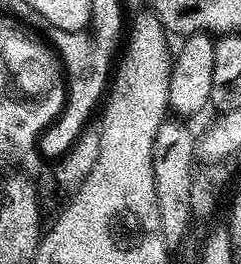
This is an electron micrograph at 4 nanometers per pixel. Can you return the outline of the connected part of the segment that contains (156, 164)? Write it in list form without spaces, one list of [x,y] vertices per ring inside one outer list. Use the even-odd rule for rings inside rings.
[[[167,120],[160,124],[160,128],[156,132],[156,140],[152,144],[152,172],[156,176],[156,204],[160,208],[160,224],[162,225],[162,235],[166,237],[167,243],[174,244],[178,242],[186,234],[186,229],[192,221],[191,204],[193,178],[196,173],[196,134],[193,134],[188,127],[185,126],[185,121],[176,120],[173,122]]]

